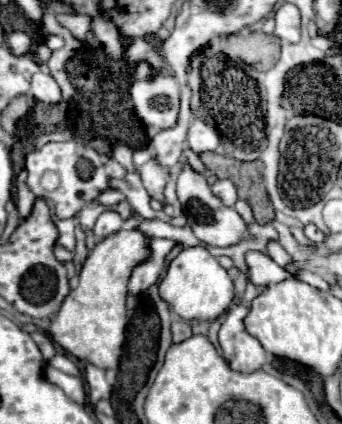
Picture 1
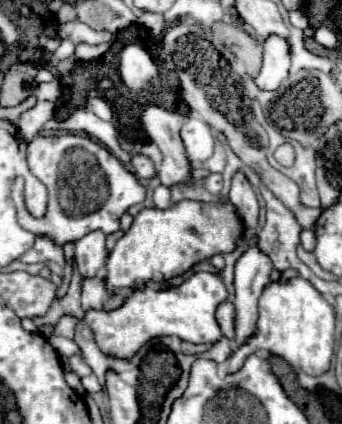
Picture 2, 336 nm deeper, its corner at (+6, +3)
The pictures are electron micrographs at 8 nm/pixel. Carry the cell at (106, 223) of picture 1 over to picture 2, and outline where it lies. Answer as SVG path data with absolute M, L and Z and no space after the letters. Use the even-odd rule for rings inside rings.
M92 231L76 243L76 267L82 277L94 277L106 263L106 235Z

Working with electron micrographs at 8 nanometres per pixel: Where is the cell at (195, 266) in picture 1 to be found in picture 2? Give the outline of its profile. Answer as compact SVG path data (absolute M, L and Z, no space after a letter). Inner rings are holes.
M194 273L178 287L168 289L132 289L118 309L88 309L84 323L92 329L96 345L102 353L130 361L146 343L176 335L188 343L216 343L222 333L214 319L216 307L228 297L222 279L214 273Z

